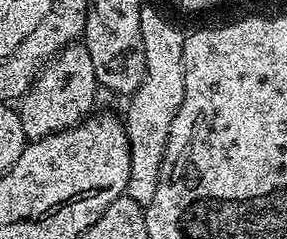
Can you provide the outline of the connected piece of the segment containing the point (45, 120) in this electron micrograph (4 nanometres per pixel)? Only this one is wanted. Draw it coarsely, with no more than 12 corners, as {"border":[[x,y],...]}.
{"border":[[82,42],[43,64],[18,100],[28,140],[92,114],[99,82]]}

